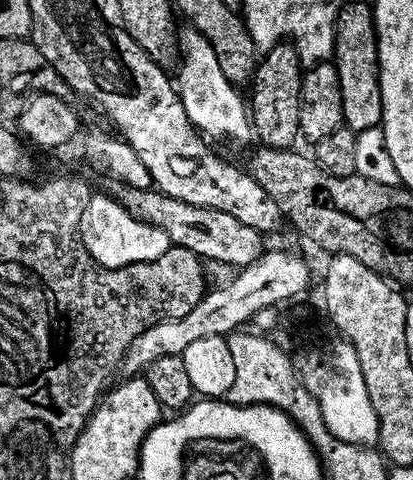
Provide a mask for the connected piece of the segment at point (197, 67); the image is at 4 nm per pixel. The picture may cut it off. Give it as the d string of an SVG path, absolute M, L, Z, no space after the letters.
M191 29L181 30L178 35L178 51L182 58L179 60L180 67L180 83L178 79L178 90L180 92L180 100L186 109L186 117L190 117L193 127L197 131L208 135L229 135L232 139L252 139L254 132L250 122L250 111L246 106L246 99L239 95L237 84L230 82L226 77L226 73L222 73L222 69L218 65L218 57L214 53L214 49L206 41L206 37L202 37L202 33Z

